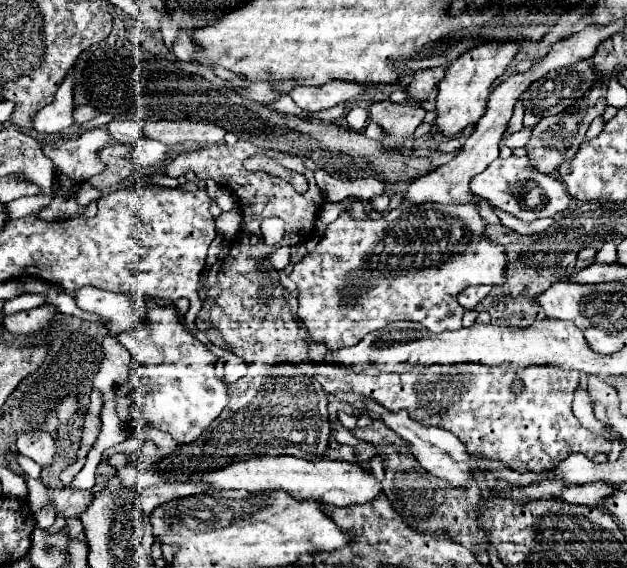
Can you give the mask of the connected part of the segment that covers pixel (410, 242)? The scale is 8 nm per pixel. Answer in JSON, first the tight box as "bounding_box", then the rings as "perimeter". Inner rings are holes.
{"bounding_box":[289,203,505,351],"perimeter":[[[403,203],[377,221],[355,221],[349,213],[341,213],[313,253],[289,273],[299,289],[297,317],[305,323],[311,341],[337,351],[357,345],[367,333],[389,321],[417,321],[433,333],[462,328],[465,309],[459,307],[457,295],[463,287],[505,281],[503,245],[479,239],[463,227],[463,219],[479,219],[477,215],[473,203]]]}

